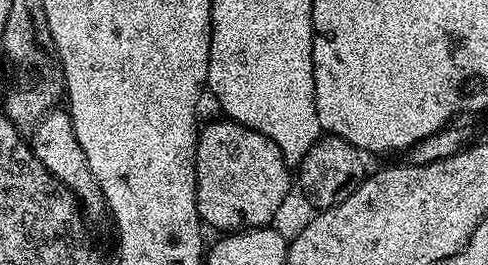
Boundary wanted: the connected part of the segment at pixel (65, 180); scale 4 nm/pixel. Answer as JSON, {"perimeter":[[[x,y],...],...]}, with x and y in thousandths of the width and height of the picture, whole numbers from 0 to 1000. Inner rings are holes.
{"perimeter":[[[111,411],[86,457],[64,479],[61,547],[70,589],[78,589],[94,649],[102,649],[129,702],[148,717],[148,736],[162,762],[166,796],[182,842],[205,838],[217,823],[217,766],[209,740],[209,709],[184,649],[176,574],[168,574],[168,543],[160,543],[152,513],[148,438],[137,411]]]}

